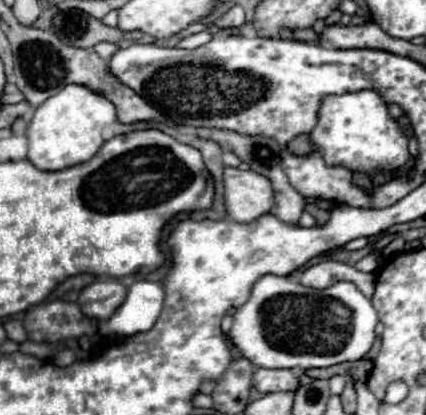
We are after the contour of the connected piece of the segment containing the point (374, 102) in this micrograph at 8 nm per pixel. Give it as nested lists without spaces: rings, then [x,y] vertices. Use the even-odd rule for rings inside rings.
[[[361,90],[341,96],[325,96],[319,106],[317,124],[309,132],[309,140],[323,156],[325,164],[343,166],[351,172],[373,176],[377,172],[395,174],[407,166],[409,138],[399,122],[391,118],[387,102],[375,90]]]

